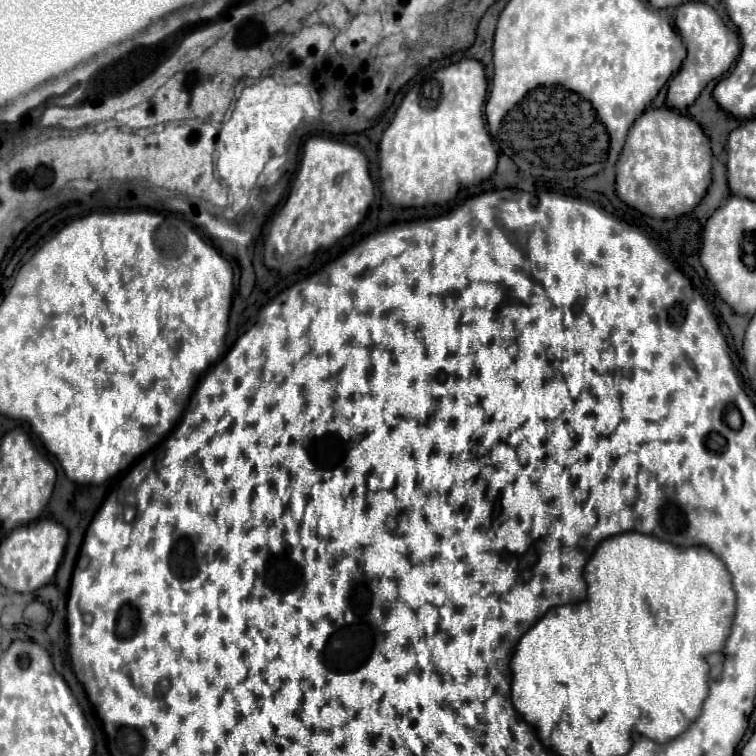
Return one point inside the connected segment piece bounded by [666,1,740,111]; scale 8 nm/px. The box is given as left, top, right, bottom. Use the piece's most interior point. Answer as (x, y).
(712, 46)

